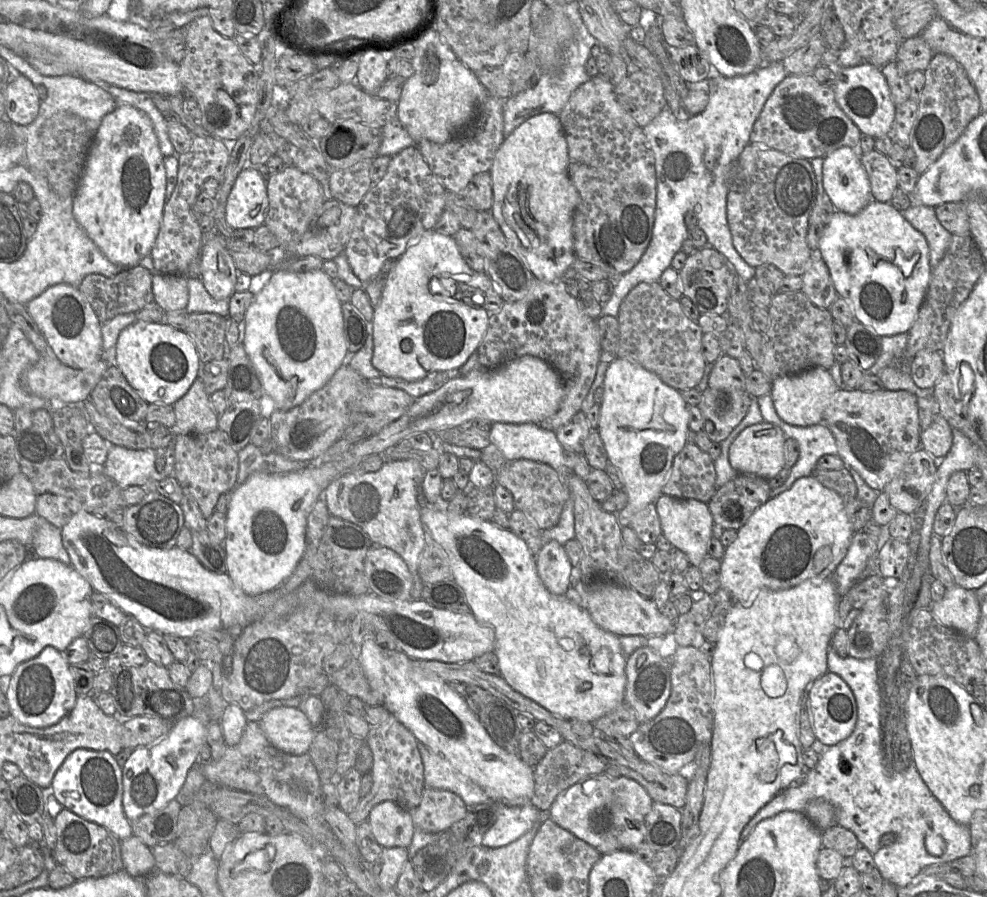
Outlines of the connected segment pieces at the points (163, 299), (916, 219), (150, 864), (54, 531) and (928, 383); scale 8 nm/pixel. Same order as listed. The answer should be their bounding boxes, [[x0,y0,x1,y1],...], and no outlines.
[[152,274,189,312],[900,205,953,270],[121,835,155,878],[30,516,70,565],[911,350,945,388]]

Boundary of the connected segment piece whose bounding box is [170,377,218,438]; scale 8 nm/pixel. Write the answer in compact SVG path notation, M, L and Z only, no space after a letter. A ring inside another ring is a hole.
M197 377L187 393L174 405L175 424L170 429L176 435L203 434L218 428L218 414L210 404L210 396L205 392L203 382Z

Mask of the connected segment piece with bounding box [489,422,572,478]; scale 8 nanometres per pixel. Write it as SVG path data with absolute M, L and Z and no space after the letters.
M492 423L489 441L503 454L506 461L529 459L551 466L564 478L572 469L563 461L562 449L556 433L534 423Z

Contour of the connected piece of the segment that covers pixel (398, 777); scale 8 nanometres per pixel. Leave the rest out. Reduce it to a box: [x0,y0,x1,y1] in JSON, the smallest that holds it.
[349,716,425,824]

